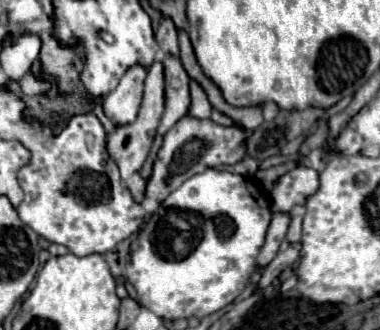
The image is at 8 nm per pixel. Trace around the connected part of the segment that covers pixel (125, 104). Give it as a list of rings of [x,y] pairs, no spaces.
[[[141,64],[131,66],[119,86],[103,98],[103,108],[105,114],[115,122],[115,124],[129,124],[135,120],[143,96],[143,82],[147,76],[147,68]]]

